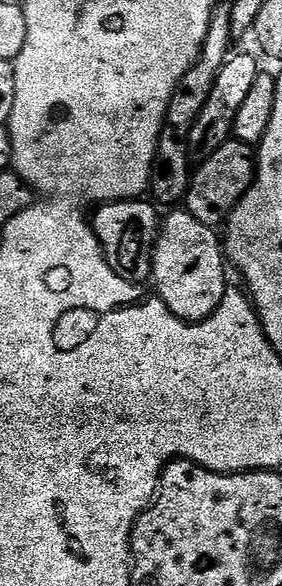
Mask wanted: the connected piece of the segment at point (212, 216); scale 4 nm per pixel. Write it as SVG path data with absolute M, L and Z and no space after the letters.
M234 138L226 140L210 158L192 171L191 185L185 197L186 211L191 212L197 222L205 222L205 226L218 229L250 190L256 171L256 149Z

